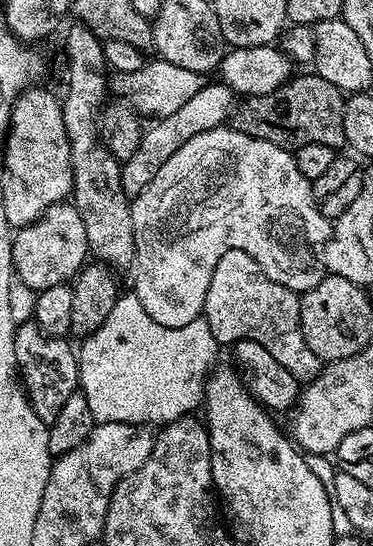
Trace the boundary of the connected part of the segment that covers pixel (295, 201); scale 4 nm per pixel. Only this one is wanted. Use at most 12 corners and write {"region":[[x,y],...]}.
{"region":[[221,125],[134,195],[136,300],[201,318],[245,251],[297,293],[330,221],[293,152]]}

